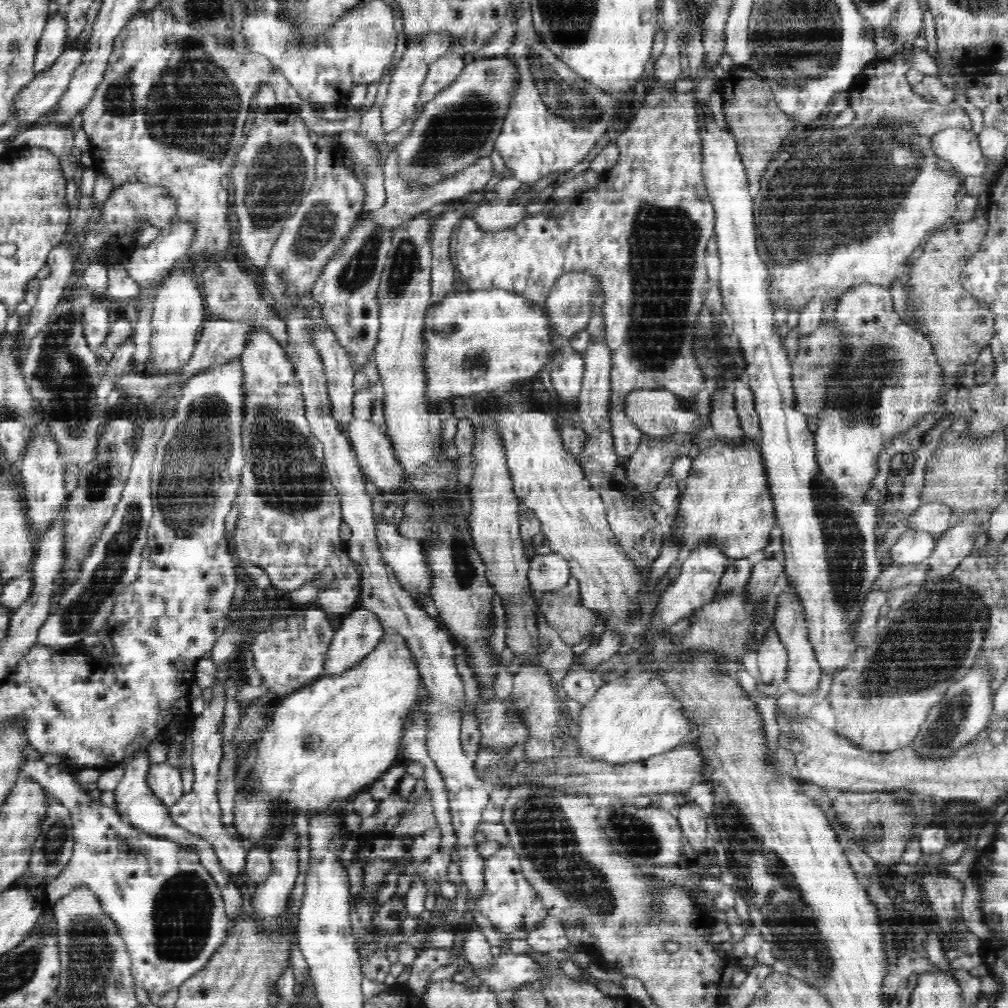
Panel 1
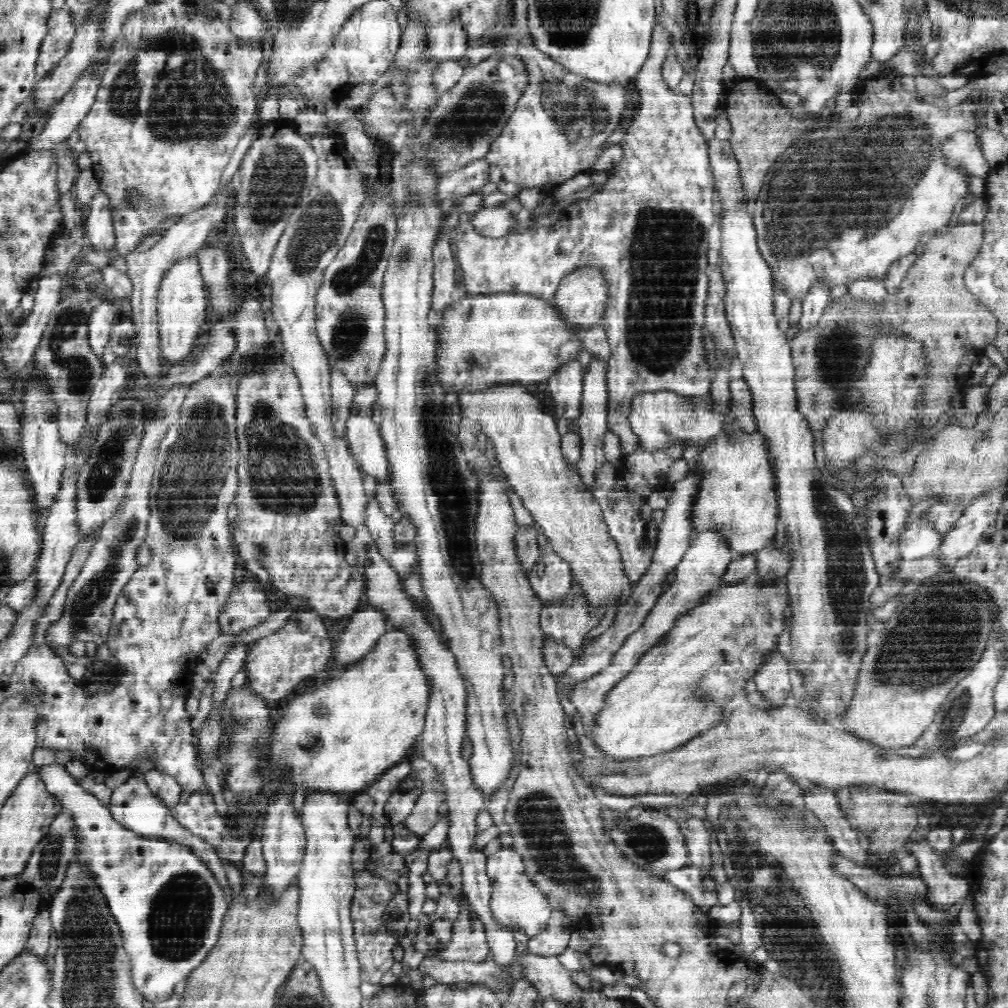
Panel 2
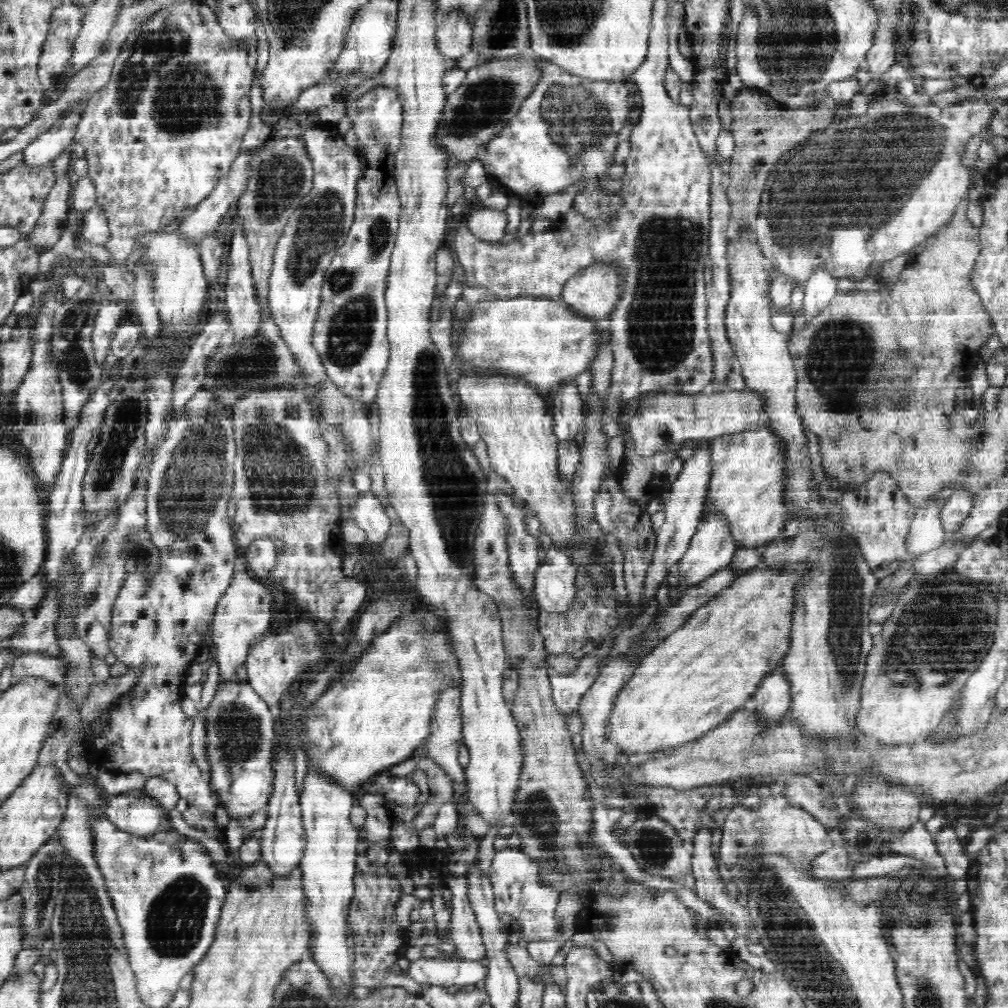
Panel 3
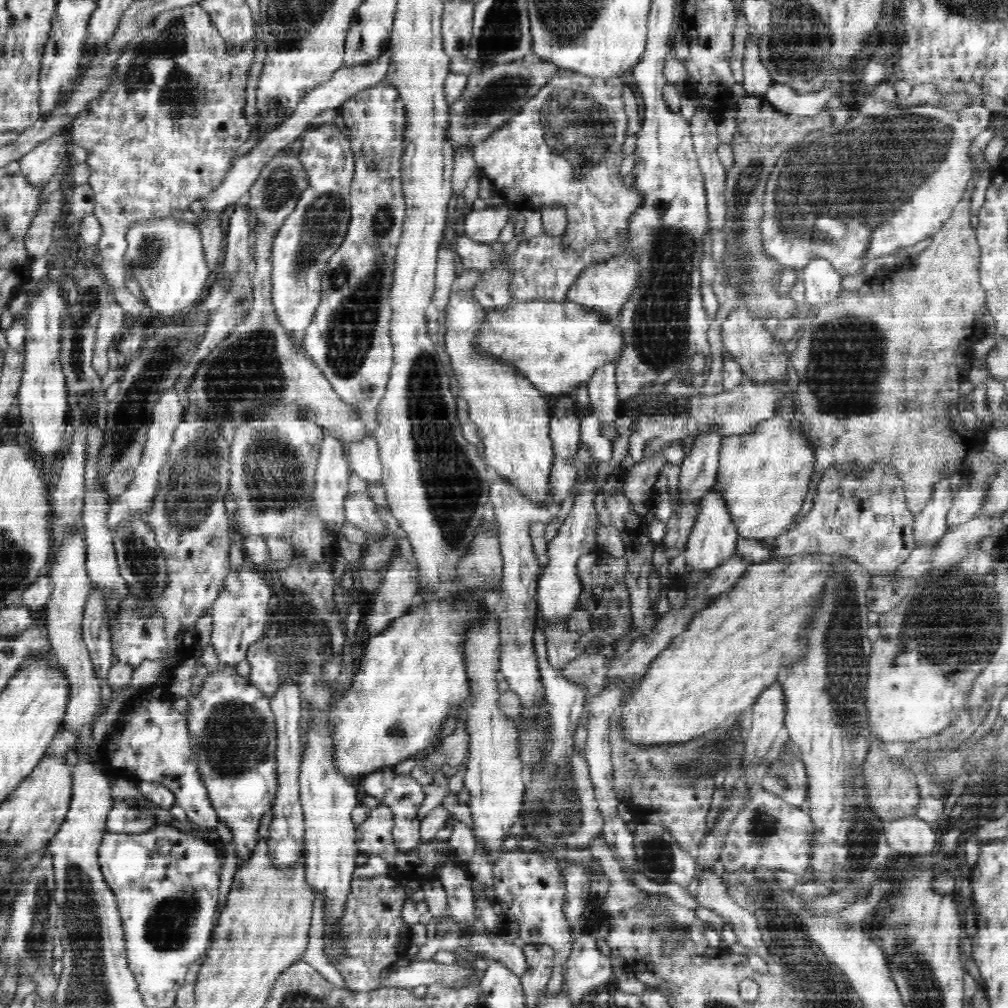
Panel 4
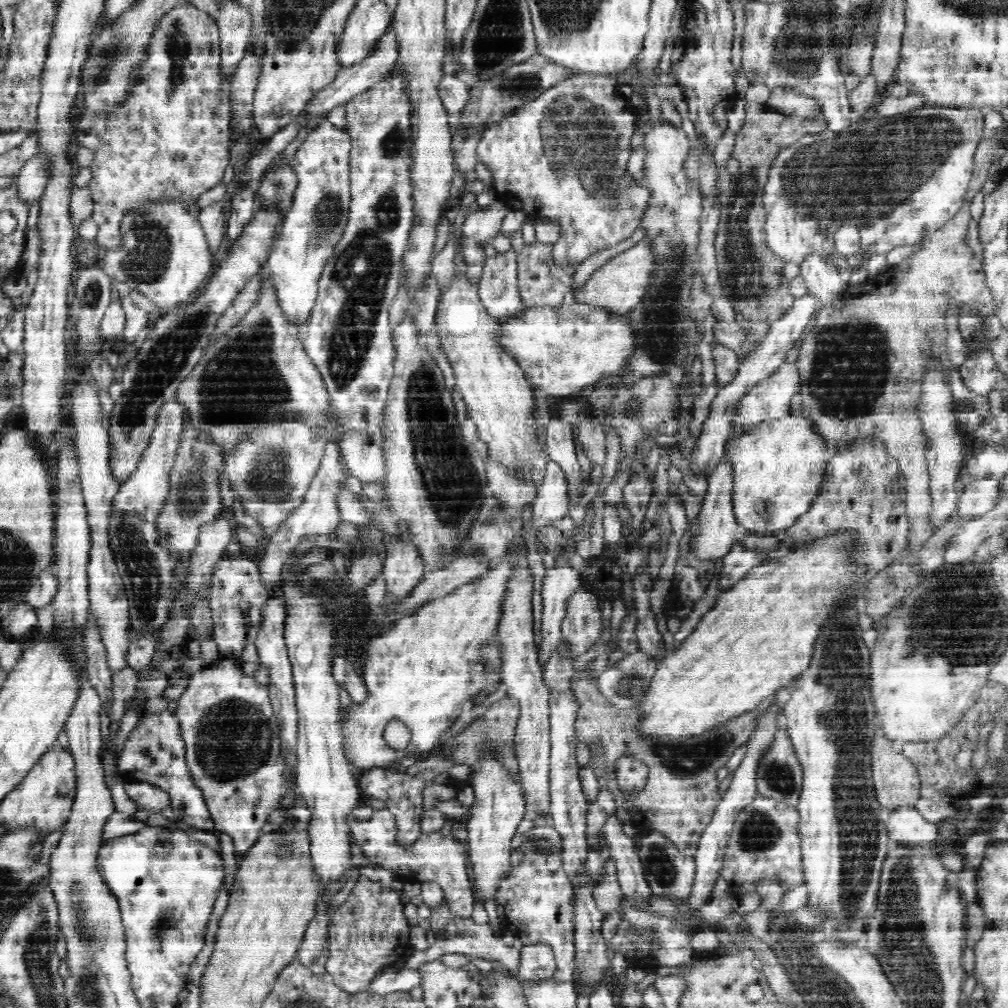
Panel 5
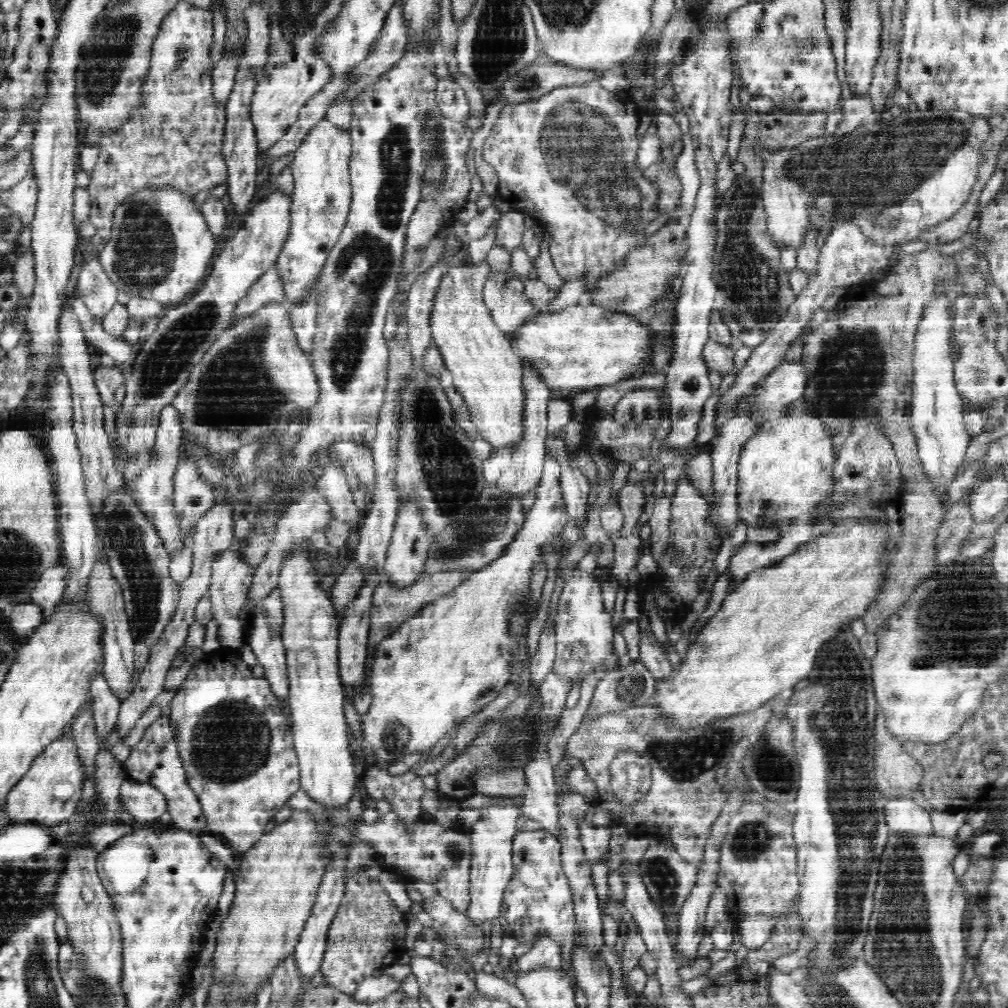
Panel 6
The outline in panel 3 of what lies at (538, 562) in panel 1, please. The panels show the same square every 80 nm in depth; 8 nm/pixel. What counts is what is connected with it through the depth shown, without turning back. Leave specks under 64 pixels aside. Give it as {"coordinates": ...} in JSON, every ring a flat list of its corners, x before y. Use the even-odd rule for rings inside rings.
{"coordinates":[[554,546,547,551,544,562,536,566,532,580,532,594,541,611,564,612,570,608,576,571,576,565,566,553]]}

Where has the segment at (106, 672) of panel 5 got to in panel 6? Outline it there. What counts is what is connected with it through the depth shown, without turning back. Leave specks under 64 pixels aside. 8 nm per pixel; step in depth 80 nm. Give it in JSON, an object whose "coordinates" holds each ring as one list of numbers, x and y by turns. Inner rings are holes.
{"coordinates":[[103,670,96,672,89,682,89,693,94,697,94,719,102,746,112,728,116,726,121,701,113,693]]}

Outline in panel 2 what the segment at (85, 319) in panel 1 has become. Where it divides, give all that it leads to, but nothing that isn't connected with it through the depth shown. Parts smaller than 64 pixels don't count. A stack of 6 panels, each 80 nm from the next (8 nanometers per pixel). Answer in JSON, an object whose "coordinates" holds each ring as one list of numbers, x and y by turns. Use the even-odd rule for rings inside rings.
{"coordinates":[[105,300,100,306,91,308,88,322,86,322,88,327,88,342,91,349,99,357,102,357,103,352,107,349,108,338,116,315,117,310,110,300]]}

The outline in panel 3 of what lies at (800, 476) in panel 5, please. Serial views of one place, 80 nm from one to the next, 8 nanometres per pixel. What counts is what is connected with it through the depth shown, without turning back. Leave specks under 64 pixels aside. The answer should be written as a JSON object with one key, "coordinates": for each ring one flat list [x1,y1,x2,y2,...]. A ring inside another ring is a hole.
{"coordinates":[[764,424,755,431,745,430,712,438,706,449,710,459,710,476,704,494,705,506,701,521,720,516,726,523,737,550,728,566,736,578,758,568,760,553,756,550,774,543,783,532,787,520,784,505,784,455,776,435]]}

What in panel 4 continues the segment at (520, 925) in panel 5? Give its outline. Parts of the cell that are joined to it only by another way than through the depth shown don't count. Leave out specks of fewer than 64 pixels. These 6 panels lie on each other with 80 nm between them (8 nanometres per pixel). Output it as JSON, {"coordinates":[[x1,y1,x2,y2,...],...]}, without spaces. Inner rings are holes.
{"coordinates":[[516,848,508,850,508,852,500,852,494,862,492,874,495,892,493,905,495,911,501,916,502,922,511,924,515,936,526,944,550,944,555,948,555,967,553,968,553,975,545,986,544,998,553,1000,553,1002,554,1000,560,1000,565,991,564,967,571,950,570,934,572,928,566,921,566,917,562,915,562,898,564,898,565,884,560,883,560,879,555,878,557,872,554,861,552,859,541,859,540,856,532,852,523,852]]}

